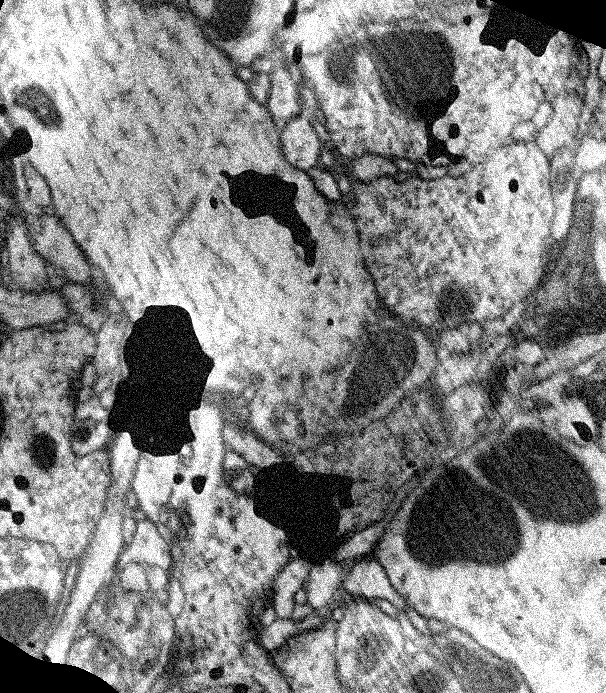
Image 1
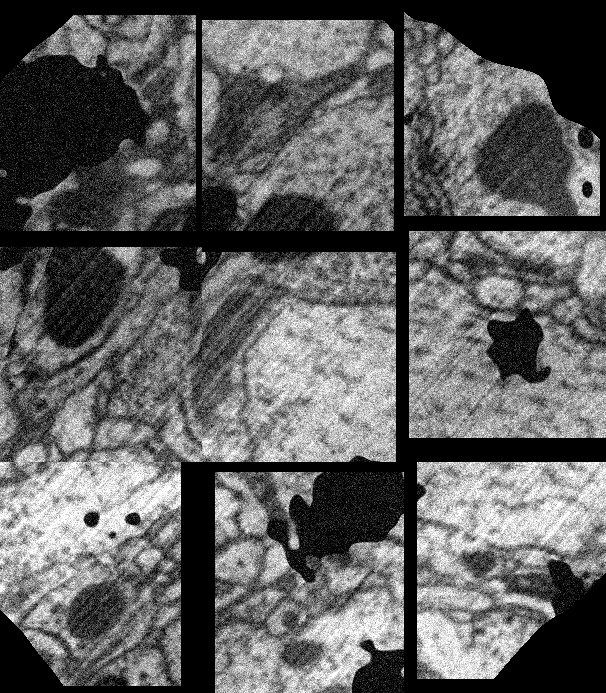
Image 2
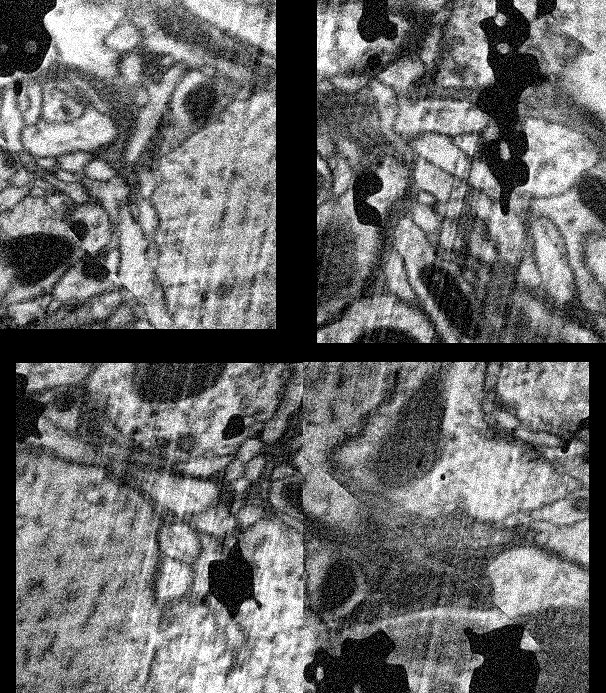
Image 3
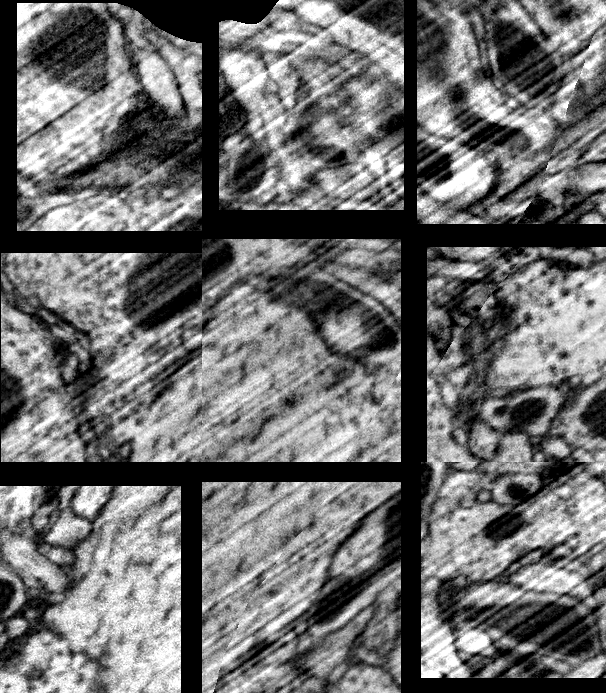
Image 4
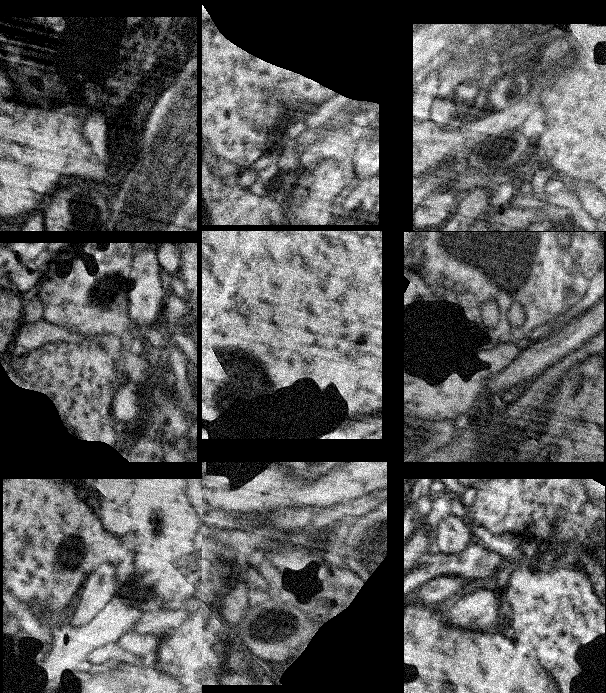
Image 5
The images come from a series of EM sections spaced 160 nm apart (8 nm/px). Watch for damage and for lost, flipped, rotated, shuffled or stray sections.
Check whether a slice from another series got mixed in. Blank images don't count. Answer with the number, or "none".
none

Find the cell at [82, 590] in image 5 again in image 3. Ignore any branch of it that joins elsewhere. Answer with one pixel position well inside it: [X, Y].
[452, 117]

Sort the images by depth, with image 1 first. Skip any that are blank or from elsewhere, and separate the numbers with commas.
1, 2, 4, 3, 5

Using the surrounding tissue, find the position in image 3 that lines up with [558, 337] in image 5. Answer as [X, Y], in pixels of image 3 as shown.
[116, 459]

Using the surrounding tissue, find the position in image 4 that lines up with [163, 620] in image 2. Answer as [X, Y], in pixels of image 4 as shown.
[593, 461]

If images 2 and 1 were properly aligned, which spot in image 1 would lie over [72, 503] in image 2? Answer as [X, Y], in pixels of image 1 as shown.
[224, 582]

